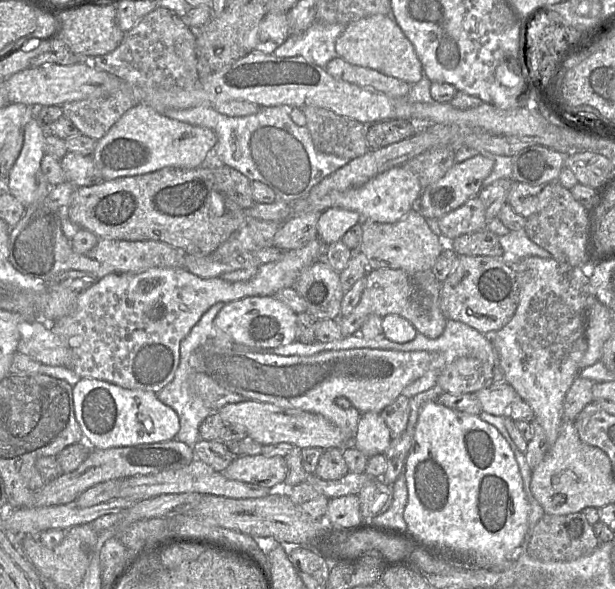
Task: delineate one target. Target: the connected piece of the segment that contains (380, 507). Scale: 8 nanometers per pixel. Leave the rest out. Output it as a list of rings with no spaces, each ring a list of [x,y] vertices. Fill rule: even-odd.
[[[382,479],[369,481],[357,494],[363,521],[368,521],[386,512],[393,501],[392,486]]]

